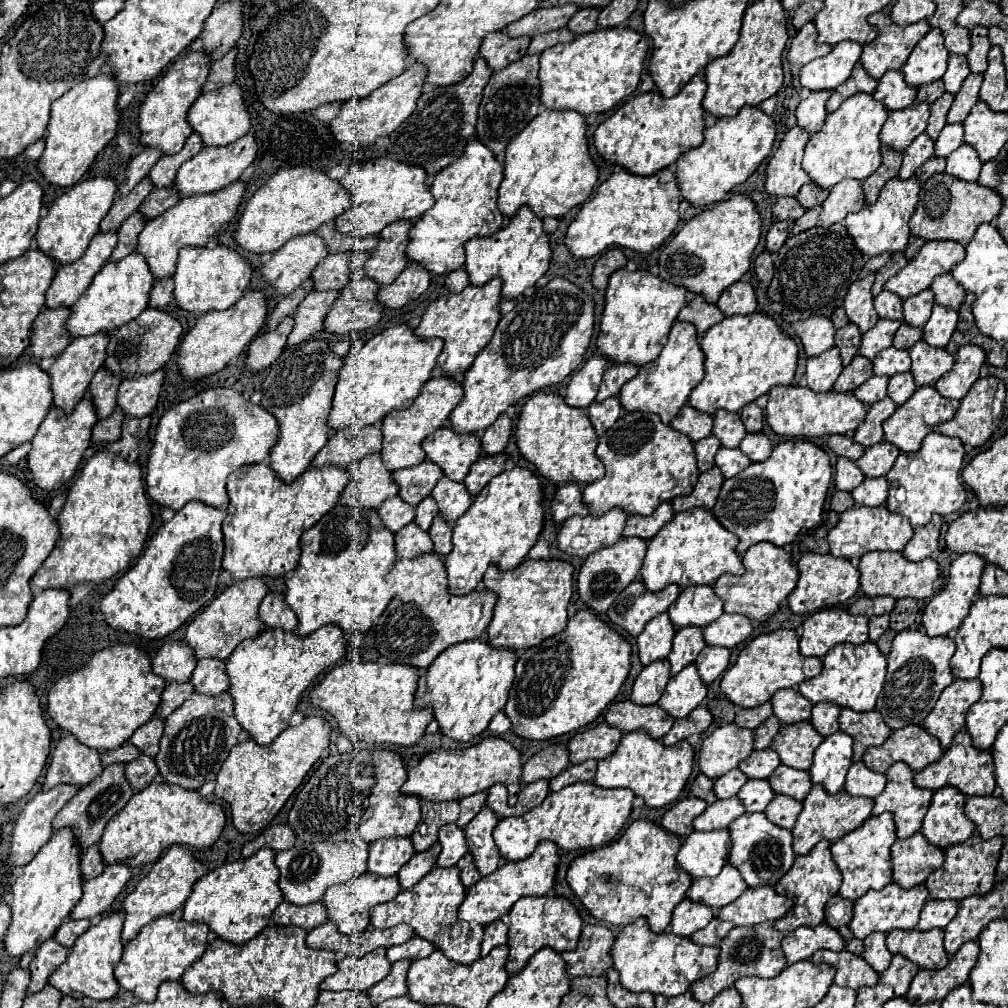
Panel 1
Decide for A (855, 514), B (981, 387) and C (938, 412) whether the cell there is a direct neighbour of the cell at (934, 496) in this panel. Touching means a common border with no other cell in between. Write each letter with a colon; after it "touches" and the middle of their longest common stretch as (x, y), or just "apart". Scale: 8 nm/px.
A: touches (900, 515)
B: touches (951, 436)
C: touches (920, 444)

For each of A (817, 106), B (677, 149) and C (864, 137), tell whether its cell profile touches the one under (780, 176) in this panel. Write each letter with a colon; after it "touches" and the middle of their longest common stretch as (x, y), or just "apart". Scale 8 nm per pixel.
A: touches (804, 128)
B: apart
C: touches (802, 159)

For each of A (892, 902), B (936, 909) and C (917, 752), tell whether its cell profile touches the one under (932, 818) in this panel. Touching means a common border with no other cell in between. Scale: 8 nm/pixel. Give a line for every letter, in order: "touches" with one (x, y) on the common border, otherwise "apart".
A: apart
B: apart
C: apart

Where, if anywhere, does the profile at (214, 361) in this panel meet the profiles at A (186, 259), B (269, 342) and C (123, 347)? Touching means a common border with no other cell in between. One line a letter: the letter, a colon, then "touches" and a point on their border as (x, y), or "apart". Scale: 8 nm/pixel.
A: touches (223, 309)
B: touches (254, 338)
C: touches (179, 342)

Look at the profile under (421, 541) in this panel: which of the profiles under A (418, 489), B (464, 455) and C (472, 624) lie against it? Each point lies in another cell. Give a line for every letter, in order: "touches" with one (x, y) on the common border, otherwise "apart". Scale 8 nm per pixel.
A: apart
B: apart
C: touches (416, 556)

